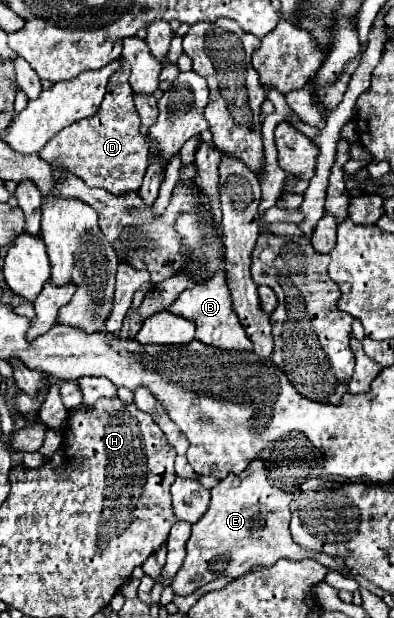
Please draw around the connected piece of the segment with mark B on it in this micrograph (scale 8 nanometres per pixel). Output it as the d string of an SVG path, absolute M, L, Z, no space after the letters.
M215 271L213 277L199 281L195 287L179 293L179 297L173 301L173 305L167 311L193 321L197 327L197 331L195 331L197 341L203 341L207 345L221 347L221 349L239 349L239 351L253 349L253 343L249 341L249 337L247 337L247 333L245 333L243 325L239 323L239 317L233 309L233 299L231 299L231 293L227 287L227 273L225 271Z

